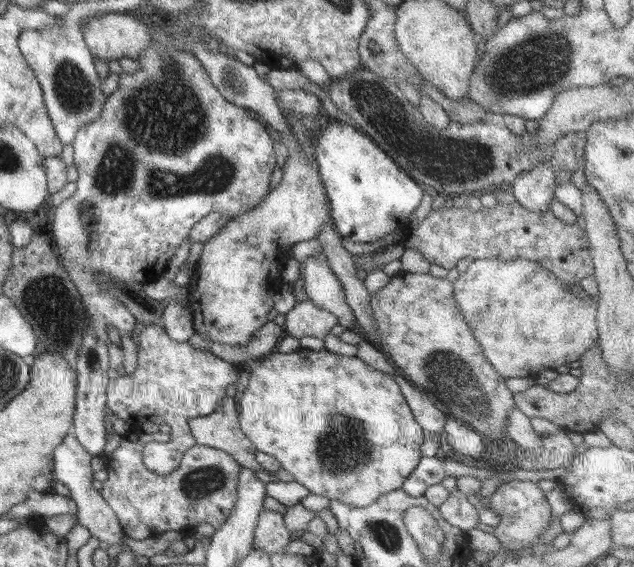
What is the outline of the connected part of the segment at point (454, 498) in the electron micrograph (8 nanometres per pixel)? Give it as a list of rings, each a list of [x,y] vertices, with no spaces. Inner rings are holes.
[[[454,490],[450,492],[448,500],[438,506],[442,519],[446,519],[452,526],[457,526],[463,531],[476,527],[480,522],[479,511],[466,497],[464,493]]]

